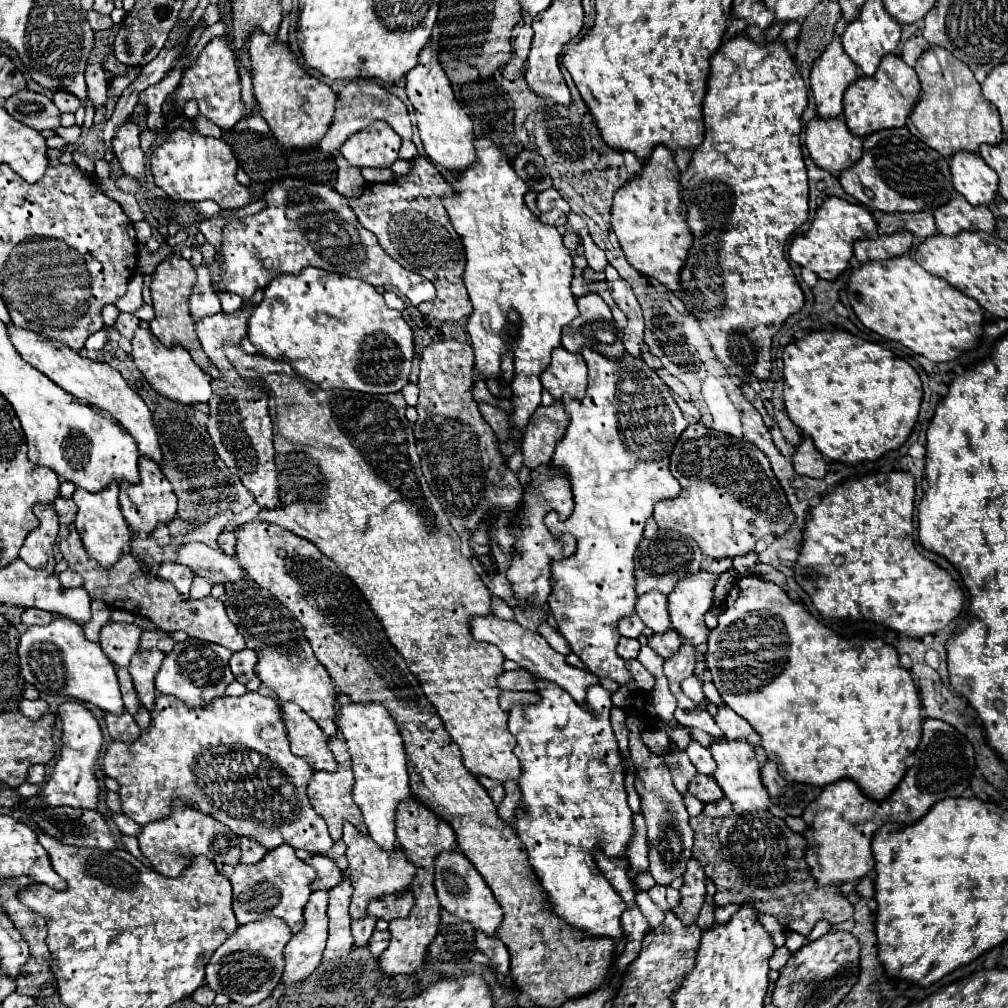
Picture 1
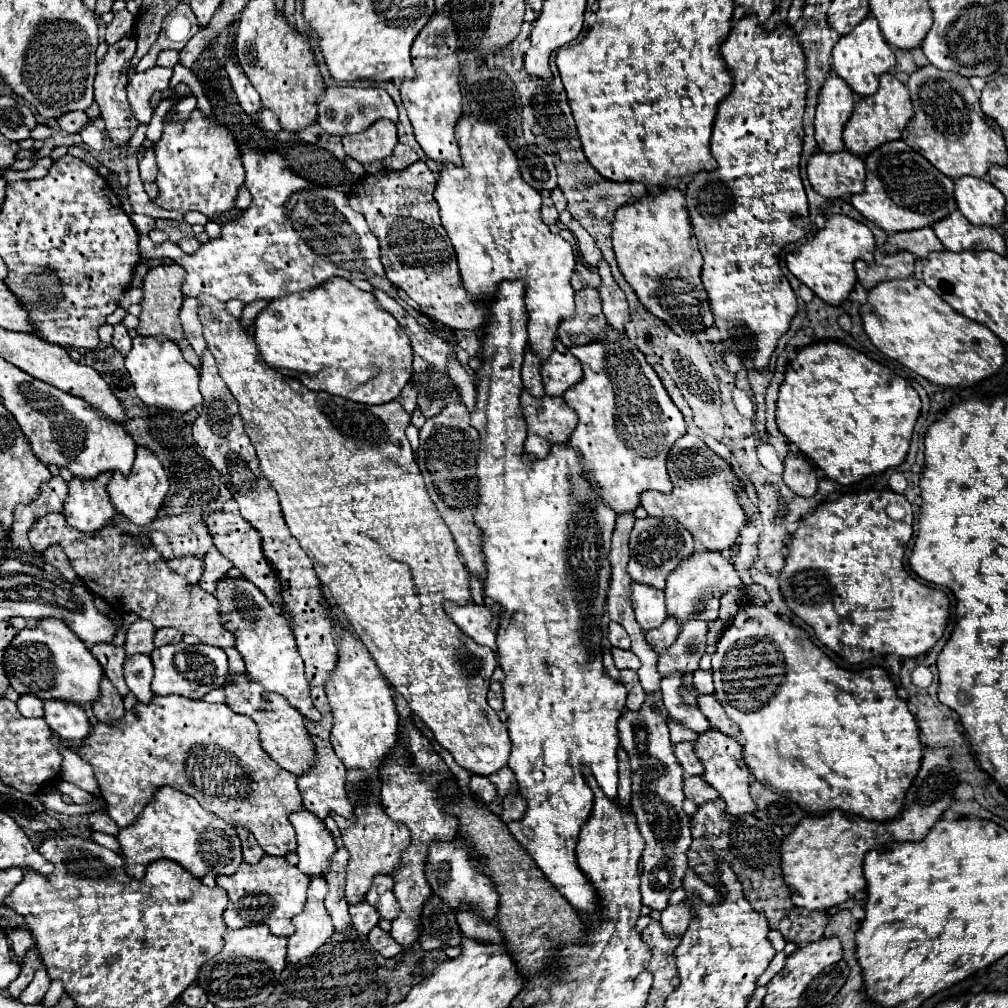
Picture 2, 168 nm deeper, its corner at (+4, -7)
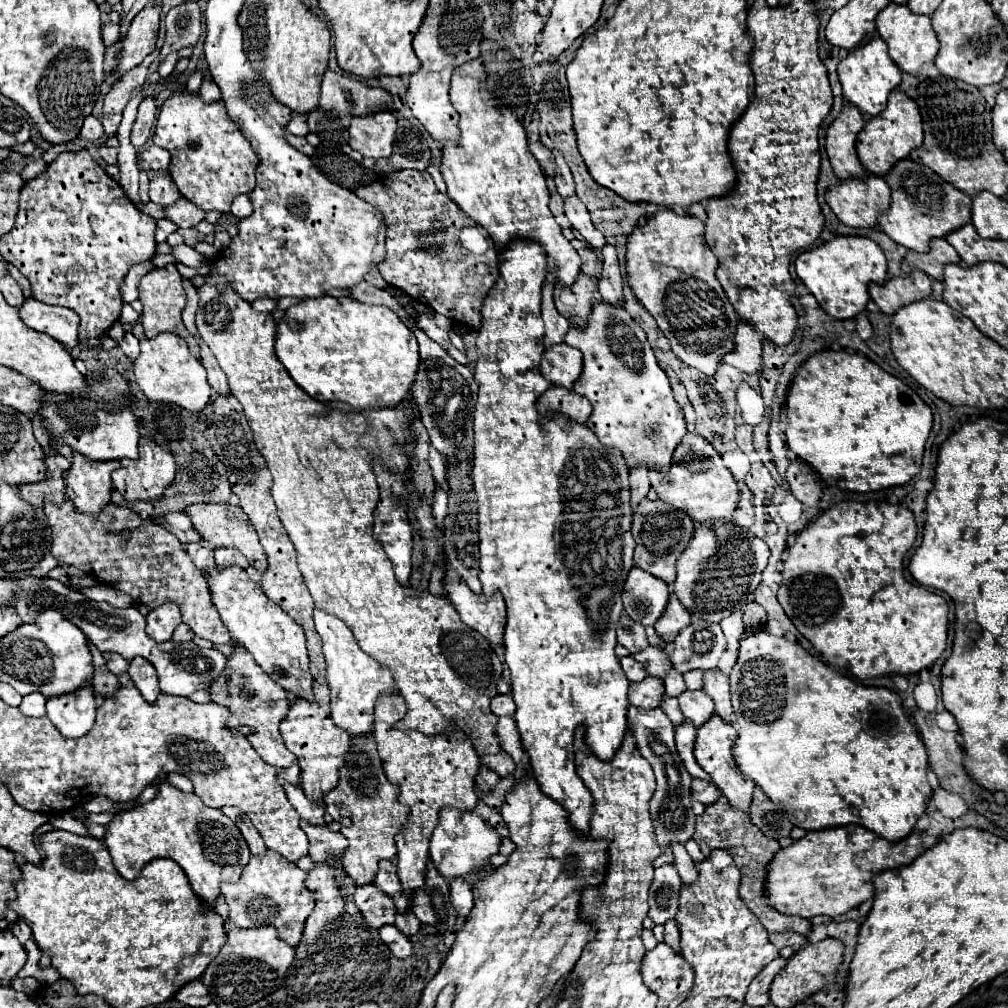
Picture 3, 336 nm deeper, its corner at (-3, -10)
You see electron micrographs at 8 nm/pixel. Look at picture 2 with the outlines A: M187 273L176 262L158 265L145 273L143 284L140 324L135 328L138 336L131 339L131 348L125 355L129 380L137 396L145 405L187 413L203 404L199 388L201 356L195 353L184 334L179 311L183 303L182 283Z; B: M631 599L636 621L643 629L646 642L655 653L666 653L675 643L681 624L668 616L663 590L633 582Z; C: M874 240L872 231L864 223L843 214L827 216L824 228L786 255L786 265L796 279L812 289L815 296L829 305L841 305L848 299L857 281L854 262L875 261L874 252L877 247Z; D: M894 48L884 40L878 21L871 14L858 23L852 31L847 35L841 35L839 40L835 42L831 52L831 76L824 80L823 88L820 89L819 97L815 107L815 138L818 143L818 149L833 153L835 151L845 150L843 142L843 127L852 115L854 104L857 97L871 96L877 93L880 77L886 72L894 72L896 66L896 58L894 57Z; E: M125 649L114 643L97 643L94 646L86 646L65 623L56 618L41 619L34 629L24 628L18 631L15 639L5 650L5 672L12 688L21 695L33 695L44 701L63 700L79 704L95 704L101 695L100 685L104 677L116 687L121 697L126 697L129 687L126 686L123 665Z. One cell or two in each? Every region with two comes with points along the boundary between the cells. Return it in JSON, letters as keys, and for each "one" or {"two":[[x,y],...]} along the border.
{"A":{"two":[[138,335],[160,335],[169,338],[181,350],[183,357],[198,370]]},"B":{"two":[[669,616],[658,626],[644,633]]},"C":"one","D":{"two":[[831,72],[833,71],[838,75],[856,97]]},"E":{"two":[[90,647],[88,650],[101,666],[105,676]]}}

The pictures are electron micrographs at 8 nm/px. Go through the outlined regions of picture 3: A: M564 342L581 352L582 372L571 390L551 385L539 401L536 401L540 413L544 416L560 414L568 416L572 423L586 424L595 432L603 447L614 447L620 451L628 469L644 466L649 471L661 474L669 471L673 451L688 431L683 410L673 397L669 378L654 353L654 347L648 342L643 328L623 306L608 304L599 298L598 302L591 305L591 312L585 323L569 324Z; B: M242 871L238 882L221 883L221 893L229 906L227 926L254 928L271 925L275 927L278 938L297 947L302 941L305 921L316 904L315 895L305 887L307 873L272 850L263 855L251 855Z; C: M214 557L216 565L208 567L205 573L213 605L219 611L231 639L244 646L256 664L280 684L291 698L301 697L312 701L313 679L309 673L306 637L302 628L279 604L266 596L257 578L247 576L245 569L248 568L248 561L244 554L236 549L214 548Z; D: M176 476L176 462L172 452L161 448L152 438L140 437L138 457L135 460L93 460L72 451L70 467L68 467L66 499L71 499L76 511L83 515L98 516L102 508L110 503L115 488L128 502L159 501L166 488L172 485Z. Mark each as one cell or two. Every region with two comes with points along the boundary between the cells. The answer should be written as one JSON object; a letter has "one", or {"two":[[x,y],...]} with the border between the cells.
{"A":{"two":[[572,389],[591,404],[591,413],[586,423]]},"B":"one","C":{"two":[[216,565],[237,564],[244,569]]},"D":{"two":[[121,461],[120,465],[110,475],[111,483],[114,487]]}}

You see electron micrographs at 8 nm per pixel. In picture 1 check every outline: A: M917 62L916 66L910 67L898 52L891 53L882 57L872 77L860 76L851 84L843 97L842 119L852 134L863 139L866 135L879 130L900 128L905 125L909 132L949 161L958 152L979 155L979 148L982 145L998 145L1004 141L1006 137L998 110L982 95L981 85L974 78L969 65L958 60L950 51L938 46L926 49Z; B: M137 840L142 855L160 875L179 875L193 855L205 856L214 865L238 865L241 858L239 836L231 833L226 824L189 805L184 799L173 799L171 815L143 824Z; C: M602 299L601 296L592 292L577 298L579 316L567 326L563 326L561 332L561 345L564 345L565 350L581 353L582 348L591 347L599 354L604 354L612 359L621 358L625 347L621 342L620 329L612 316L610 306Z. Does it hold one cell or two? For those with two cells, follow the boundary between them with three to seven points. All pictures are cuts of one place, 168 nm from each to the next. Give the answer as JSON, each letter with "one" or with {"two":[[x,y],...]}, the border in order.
{"A":{"two":[[914,67],[920,91],[912,110],[906,118],[905,125]]},"B":"one","C":"one"}

